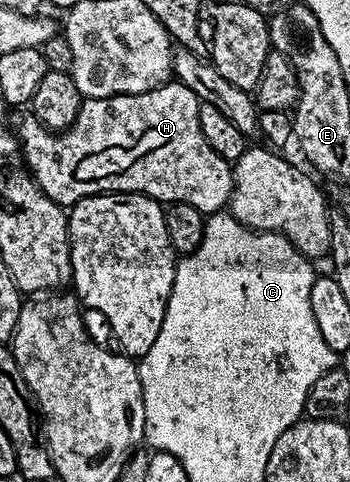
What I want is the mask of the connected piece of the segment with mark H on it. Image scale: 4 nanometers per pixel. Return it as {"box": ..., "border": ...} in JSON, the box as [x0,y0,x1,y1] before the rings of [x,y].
{"box":[16,80,234,216],"border":[[[167,80],[161,86],[157,86],[154,90],[148,92],[140,92],[139,94],[117,94],[116,96],[108,96],[107,98],[88,98],[82,103],[78,115],[73,123],[67,126],[61,132],[47,130],[33,114],[26,112],[16,125],[16,137],[18,145],[22,151],[22,160],[26,163],[26,168],[30,175],[36,180],[36,184],[44,192],[44,196],[48,196],[54,203],[63,208],[69,208],[74,203],[79,202],[81,198],[87,198],[93,194],[109,194],[111,192],[121,192],[123,194],[146,194],[156,202],[169,204],[172,202],[183,202],[184,204],[192,204],[192,208],[196,208],[202,214],[207,216],[221,211],[223,207],[229,203],[230,193],[234,187],[234,171],[231,163],[226,162],[216,152],[212,152],[212,148],[208,148],[208,140],[204,140],[204,132],[200,132],[200,116],[198,115],[198,98],[192,92],[192,88],[188,88],[182,82],[177,80]]]}

